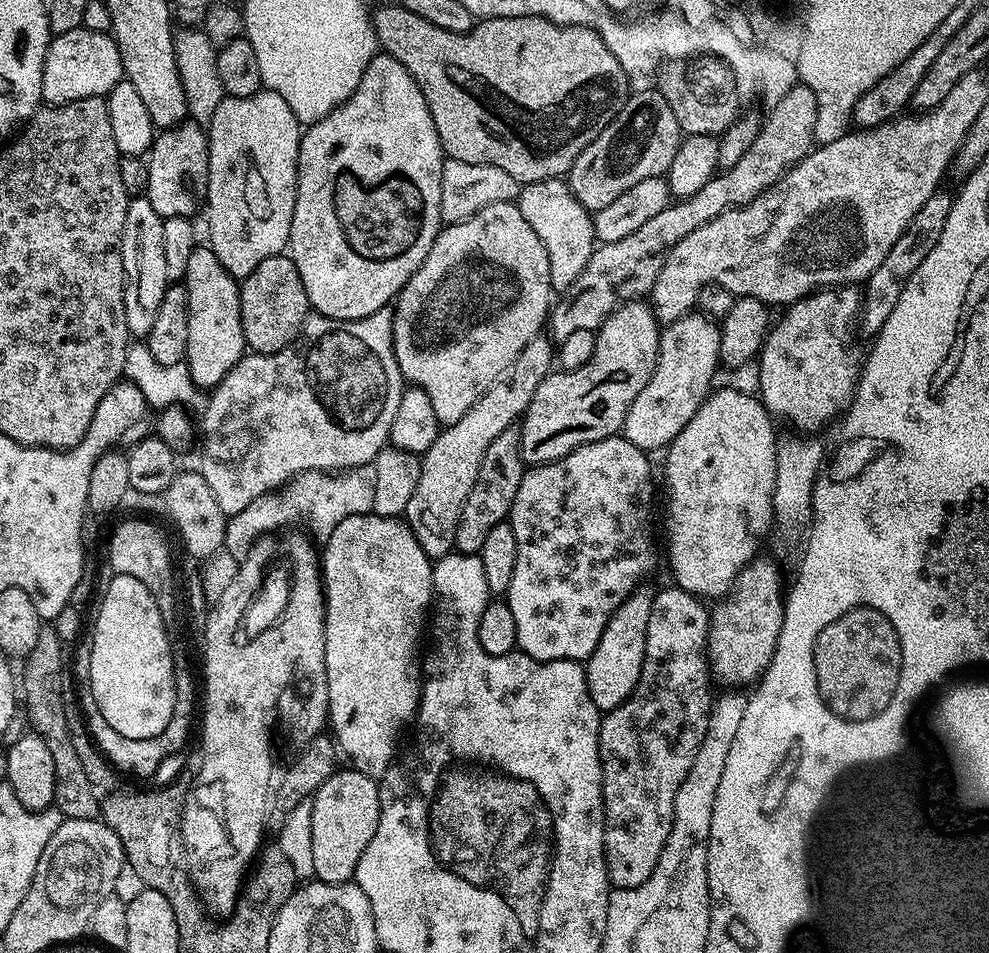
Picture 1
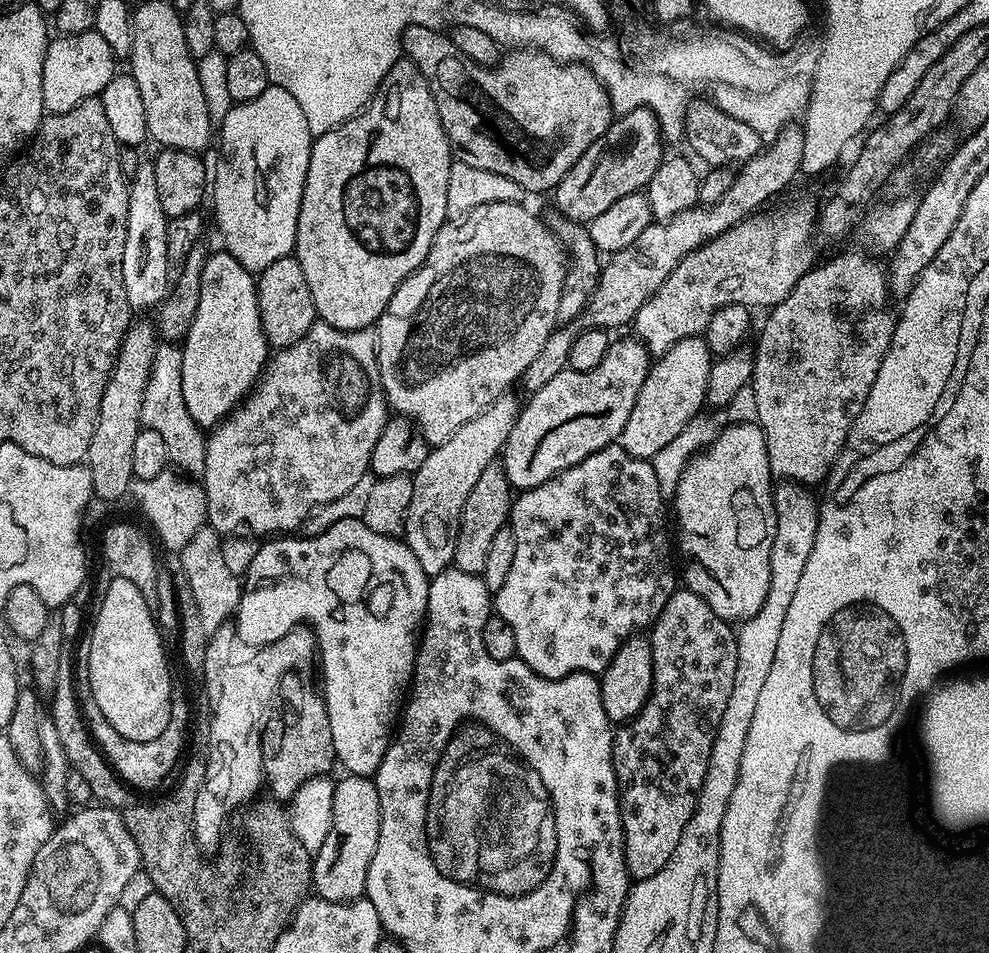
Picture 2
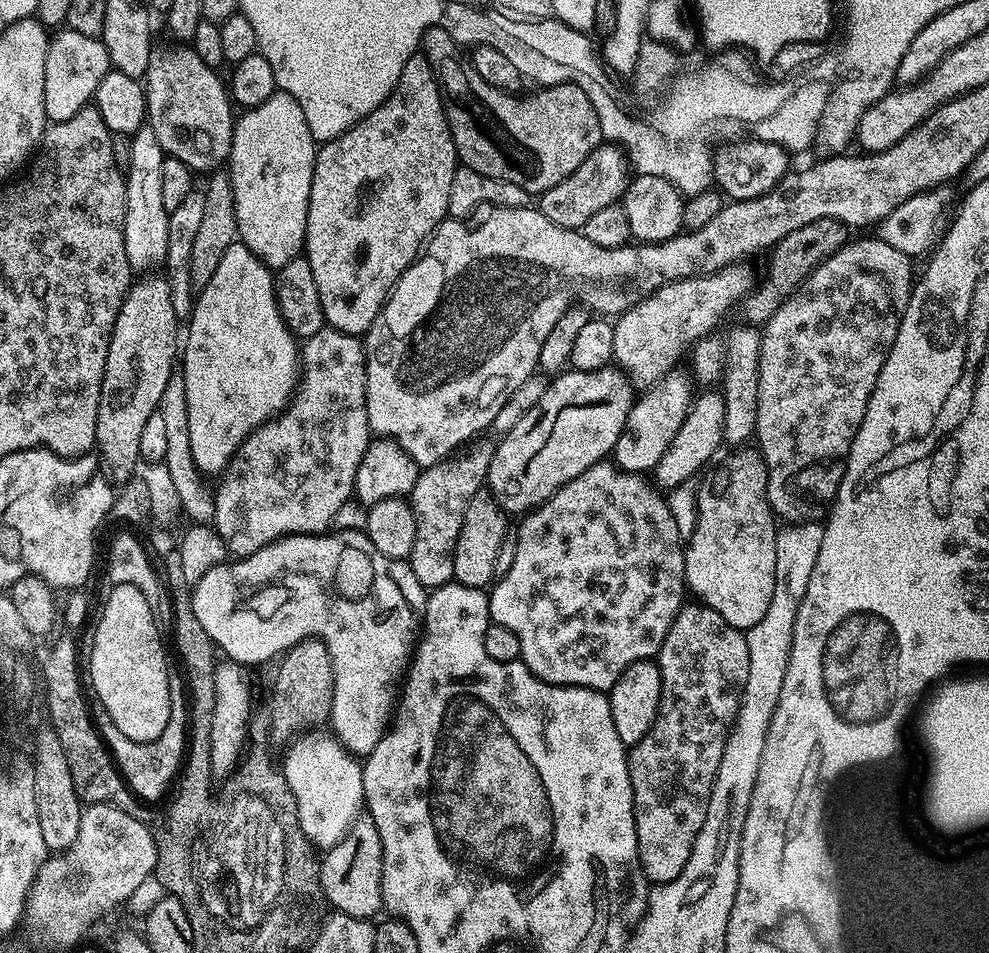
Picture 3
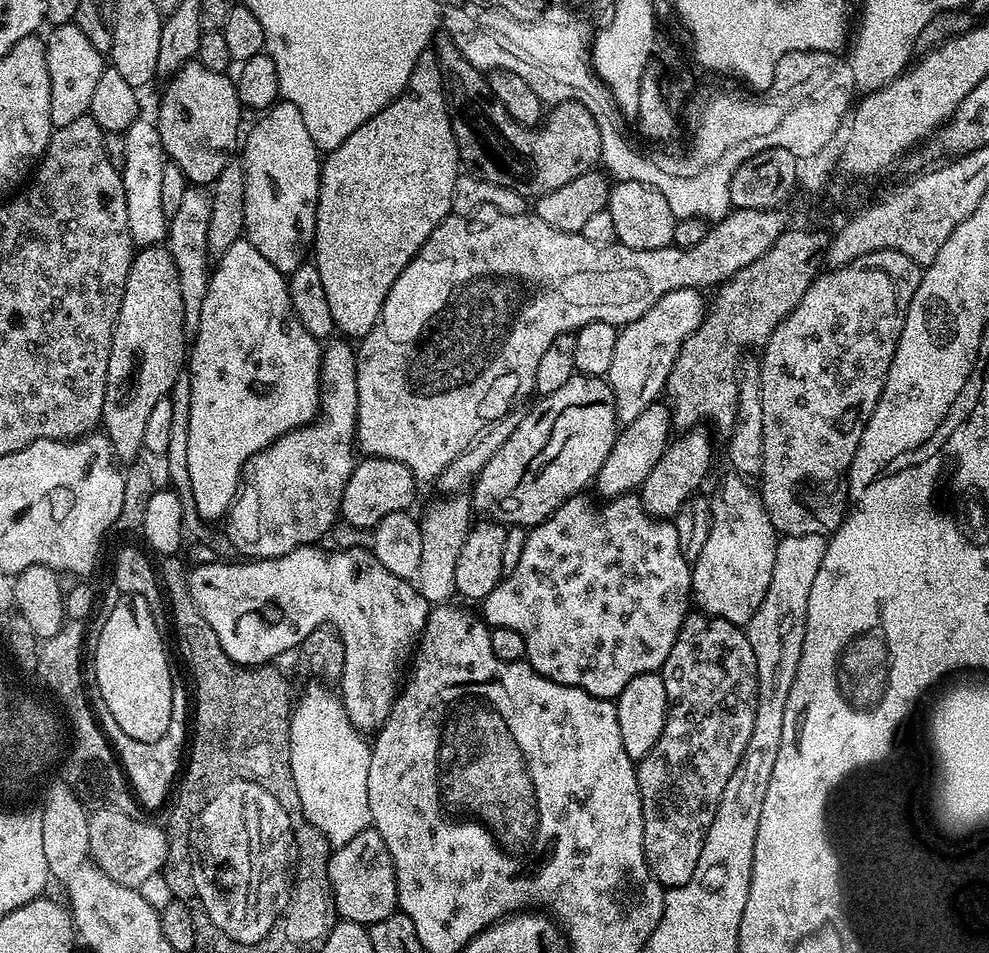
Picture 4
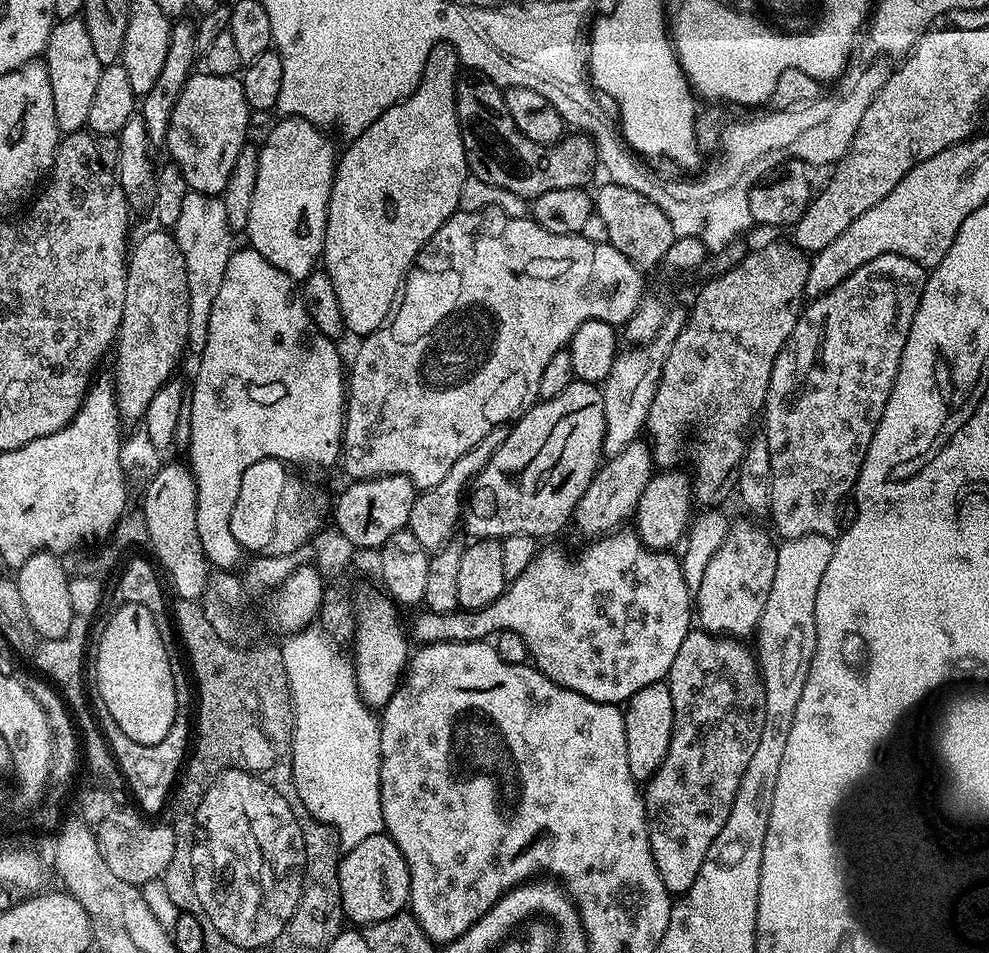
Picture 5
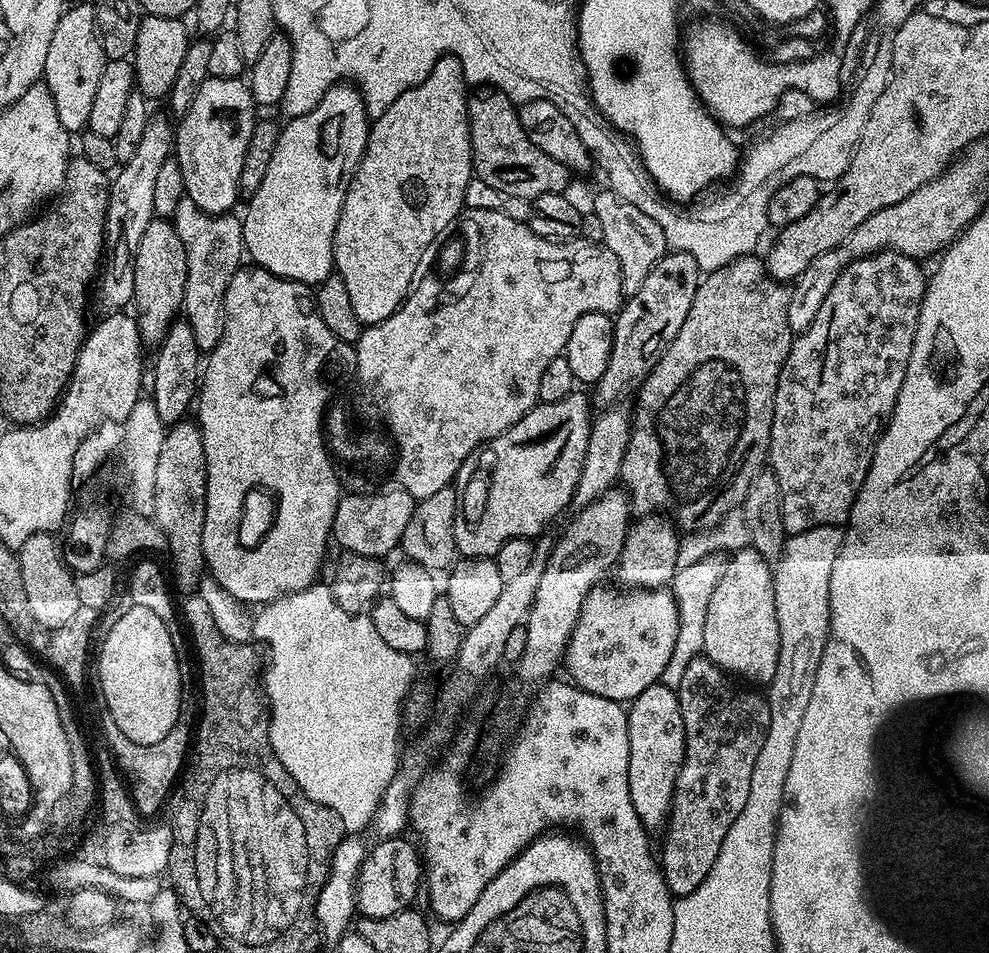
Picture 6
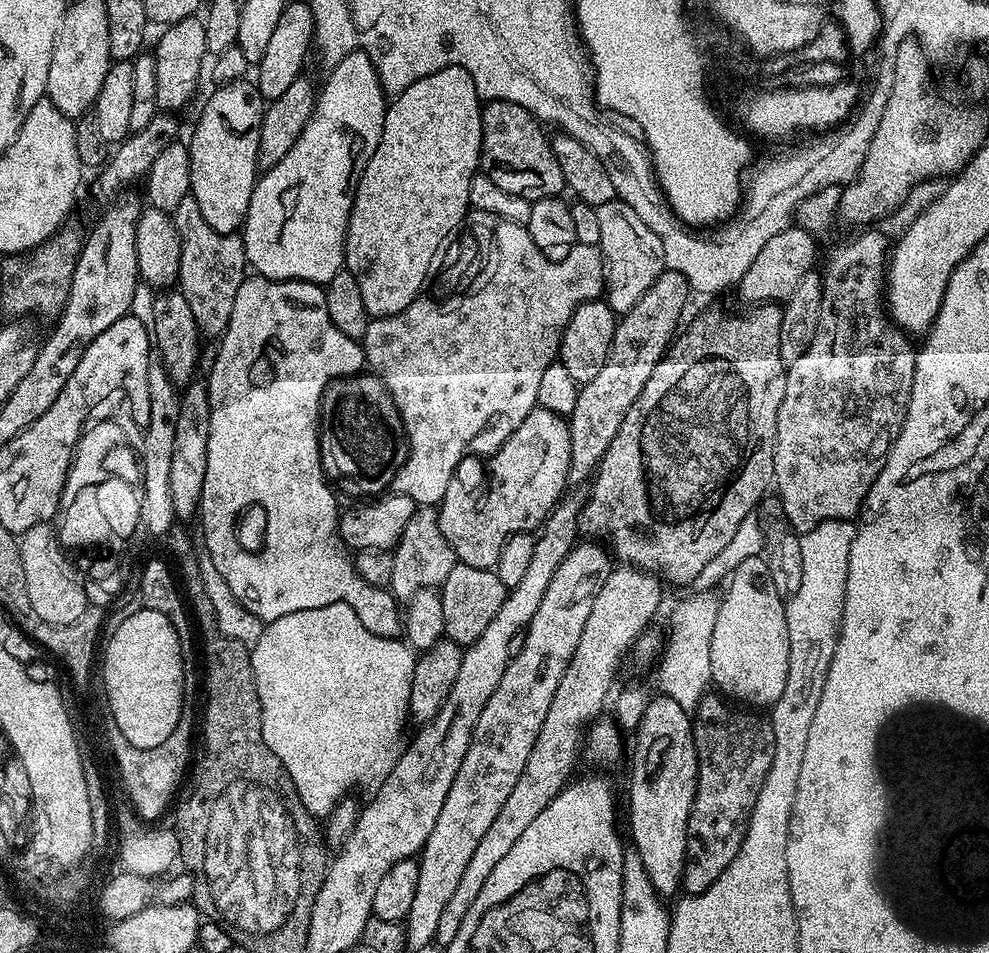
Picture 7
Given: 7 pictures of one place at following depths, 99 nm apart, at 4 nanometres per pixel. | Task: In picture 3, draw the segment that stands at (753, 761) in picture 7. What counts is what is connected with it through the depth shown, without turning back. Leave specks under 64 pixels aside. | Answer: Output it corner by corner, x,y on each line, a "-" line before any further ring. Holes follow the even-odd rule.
686,602
662,642
658,663
662,678
658,714
644,737
627,749
638,858
644,876
653,885
670,882
682,872
694,838
706,820
706,806
718,774
718,762
722,762
724,743
736,720
746,674
750,674
748,637
741,629
730,626
730,622
708,604

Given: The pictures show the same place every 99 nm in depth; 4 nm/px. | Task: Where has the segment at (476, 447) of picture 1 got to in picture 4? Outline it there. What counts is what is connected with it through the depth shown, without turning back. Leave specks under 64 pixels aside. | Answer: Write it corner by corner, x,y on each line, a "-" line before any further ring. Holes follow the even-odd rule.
456,494
451,498
440,498
419,517
422,530
422,566
414,581
416,589
426,598
429,605
449,603
457,595
454,582
454,566
458,566
458,554
462,554
462,542
466,542
468,531
474,523
474,509
469,497

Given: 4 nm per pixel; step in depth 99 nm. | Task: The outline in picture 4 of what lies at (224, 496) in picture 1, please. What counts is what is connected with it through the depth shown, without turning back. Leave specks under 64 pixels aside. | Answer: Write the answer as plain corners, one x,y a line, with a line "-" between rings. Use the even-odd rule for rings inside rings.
332,338
320,354
320,410
316,419
301,428
282,434
270,446
249,457
240,471
240,486
228,509
228,540
241,552
241,557
269,560
294,548
317,543
316,540
340,516
344,487
358,463
356,419
358,418
358,386
356,385
356,354
347,339

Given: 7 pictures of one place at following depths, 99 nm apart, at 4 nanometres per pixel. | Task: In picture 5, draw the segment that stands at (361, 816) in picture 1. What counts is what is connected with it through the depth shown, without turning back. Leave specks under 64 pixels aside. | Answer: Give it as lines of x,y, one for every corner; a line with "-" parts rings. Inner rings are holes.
379,832
374,834
370,838
366,838
362,842
358,842
358,846
347,849
341,855
340,858
340,869
338,870
338,882
340,883
340,904
344,907
345,917
352,923
352,921
358,923
355,925
363,926
366,924
373,924
378,921
385,921
386,918
393,917
394,914
405,911
409,907
408,895
410,894
410,870
408,869
408,863
406,858
402,854
402,850
398,850
398,846
393,842
391,836
385,834
384,832

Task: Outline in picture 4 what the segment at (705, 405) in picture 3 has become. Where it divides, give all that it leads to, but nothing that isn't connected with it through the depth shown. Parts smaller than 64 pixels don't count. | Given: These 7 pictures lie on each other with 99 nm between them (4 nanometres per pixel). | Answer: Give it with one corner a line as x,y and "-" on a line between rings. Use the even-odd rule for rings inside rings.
697,426
677,435
669,443
662,458
658,458
658,462
654,462
654,470
650,470
650,474
646,474
638,495
651,516
675,517
675,512
684,503
685,507
701,491
700,483
707,478
708,467
712,464
712,440
702,429
703,427

